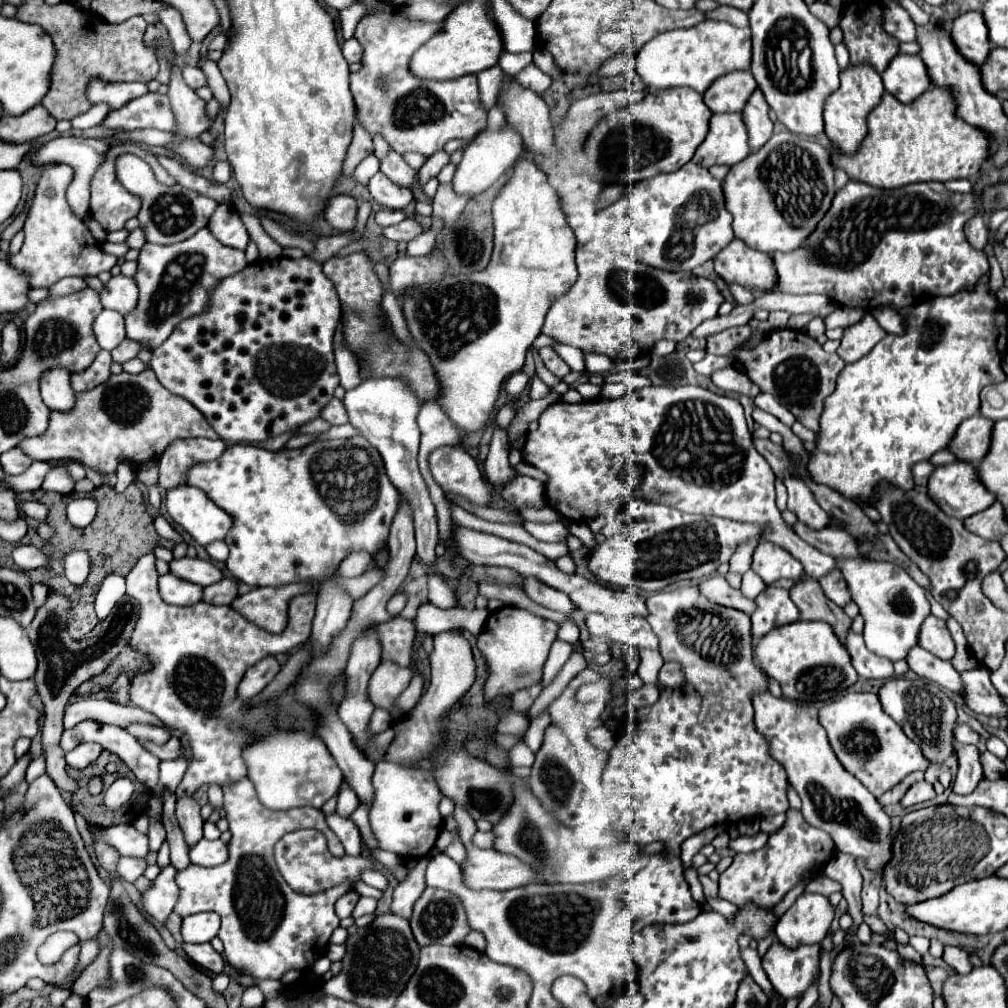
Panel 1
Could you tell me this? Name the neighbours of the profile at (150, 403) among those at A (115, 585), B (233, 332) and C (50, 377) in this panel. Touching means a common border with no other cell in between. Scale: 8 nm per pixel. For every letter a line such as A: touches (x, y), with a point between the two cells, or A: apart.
A: apart
B: touches (185, 399)
C: touches (69, 410)

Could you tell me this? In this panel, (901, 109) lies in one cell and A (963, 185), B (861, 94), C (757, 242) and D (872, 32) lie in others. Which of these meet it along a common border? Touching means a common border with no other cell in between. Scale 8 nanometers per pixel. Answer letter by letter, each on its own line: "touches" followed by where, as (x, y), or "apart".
A: touches (959, 178)
B: touches (864, 135)
C: touches (831, 158)
D: apart

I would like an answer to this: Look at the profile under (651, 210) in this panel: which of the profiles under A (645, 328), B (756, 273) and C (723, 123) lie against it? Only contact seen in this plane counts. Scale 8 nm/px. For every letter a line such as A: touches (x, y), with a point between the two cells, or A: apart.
A: touches (657, 267)
B: touches (722, 247)
C: touches (699, 164)

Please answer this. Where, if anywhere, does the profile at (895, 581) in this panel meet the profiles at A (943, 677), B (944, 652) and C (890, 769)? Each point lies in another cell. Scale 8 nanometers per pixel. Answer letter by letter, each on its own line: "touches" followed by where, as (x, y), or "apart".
A: touches (908, 651)
B: touches (919, 628)
C: apart

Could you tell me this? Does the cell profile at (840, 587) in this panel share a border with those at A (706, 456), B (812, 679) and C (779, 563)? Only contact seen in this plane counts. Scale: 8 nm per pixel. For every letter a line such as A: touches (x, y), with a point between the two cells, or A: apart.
A: touches (827, 574)
B: apart
C: apart

